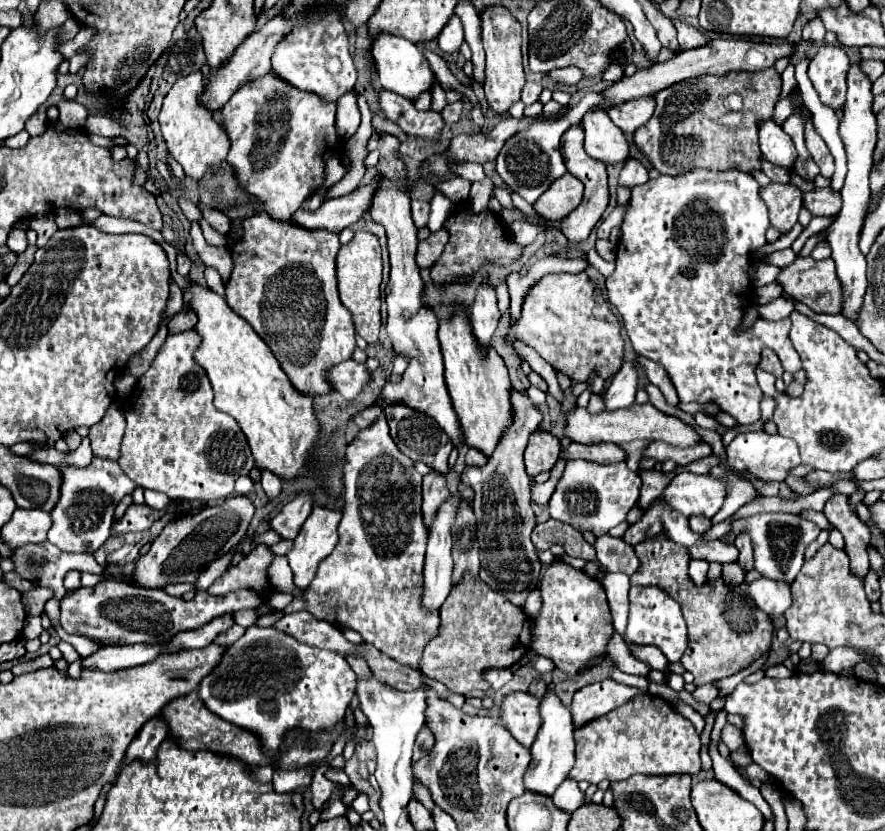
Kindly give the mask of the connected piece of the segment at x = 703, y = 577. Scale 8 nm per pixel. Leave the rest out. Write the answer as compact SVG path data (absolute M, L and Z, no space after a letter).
M691 560L689 563L689 577L696 585L702 585L707 580L709 563L704 560Z

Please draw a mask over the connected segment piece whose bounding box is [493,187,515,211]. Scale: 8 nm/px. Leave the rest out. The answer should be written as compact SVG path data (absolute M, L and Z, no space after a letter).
M495 187L495 191L493 191L493 195L495 195L495 199L505 207L505 209L515 209L515 205L513 205L513 201L511 201L511 191L507 189L507 187Z

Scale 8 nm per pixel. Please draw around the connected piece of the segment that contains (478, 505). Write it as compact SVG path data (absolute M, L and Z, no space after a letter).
M513 403L515 417L513 423L503 431L495 453L487 459L485 467L475 471L463 471L461 481L475 491L473 511L477 517L477 533L481 543L481 579L495 591L503 593L515 607L523 607L527 595L537 589L541 563L537 551L531 543L531 531L535 523L535 513L531 509L531 481L525 471L523 451L527 437L541 429L543 415L535 405Z

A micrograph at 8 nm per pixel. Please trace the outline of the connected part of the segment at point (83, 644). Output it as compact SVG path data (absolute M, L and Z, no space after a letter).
M59 625L55 627L55 631L59 633L59 637L61 637L63 641L67 641L67 643L71 643L71 645L75 647L75 651L79 653L79 657L89 657L89 653L93 653L95 649L101 649L101 645L99 645L99 643L95 643L95 641L91 641L91 639L87 639L87 637L69 635L69 633L65 633Z

